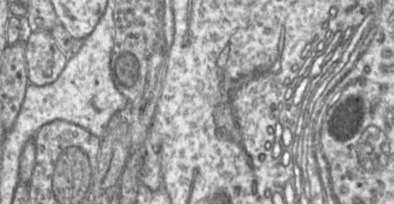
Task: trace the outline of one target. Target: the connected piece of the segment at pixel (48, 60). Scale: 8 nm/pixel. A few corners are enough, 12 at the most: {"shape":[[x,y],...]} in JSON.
{"shape":[[32,32],[25,48],[29,83],[53,83],[67,57],[51,33]]}

